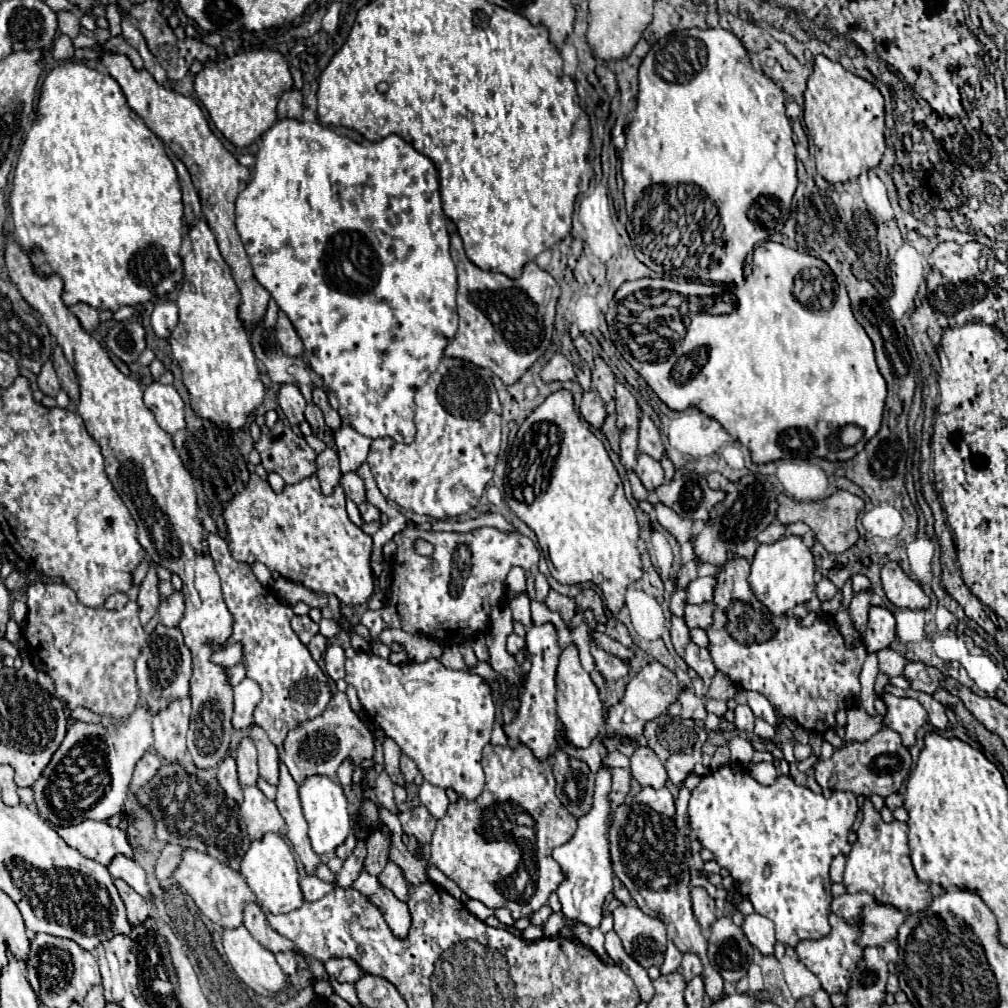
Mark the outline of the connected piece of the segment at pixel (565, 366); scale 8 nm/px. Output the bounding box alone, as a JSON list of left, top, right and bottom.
[540,353,576,381]

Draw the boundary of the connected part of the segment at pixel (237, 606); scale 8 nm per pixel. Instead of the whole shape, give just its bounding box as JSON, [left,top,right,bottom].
[206,535,332,747]

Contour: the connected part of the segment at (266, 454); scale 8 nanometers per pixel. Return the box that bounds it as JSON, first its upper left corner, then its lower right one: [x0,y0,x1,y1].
[256,421,316,485]

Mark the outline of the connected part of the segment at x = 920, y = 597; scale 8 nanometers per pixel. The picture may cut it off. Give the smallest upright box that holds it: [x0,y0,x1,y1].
[882,561,930,609]

